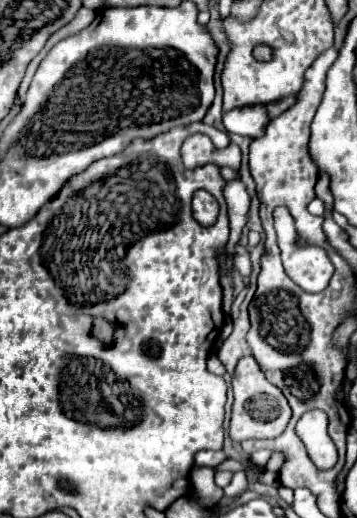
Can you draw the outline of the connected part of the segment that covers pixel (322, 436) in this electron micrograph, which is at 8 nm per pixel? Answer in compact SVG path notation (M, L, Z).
M310 410L306 412L298 424L296 424L296 434L306 442L306 452L315 464L321 470L331 469L338 462L338 454L334 442L330 440L328 432L328 418L322 414L322 410Z

